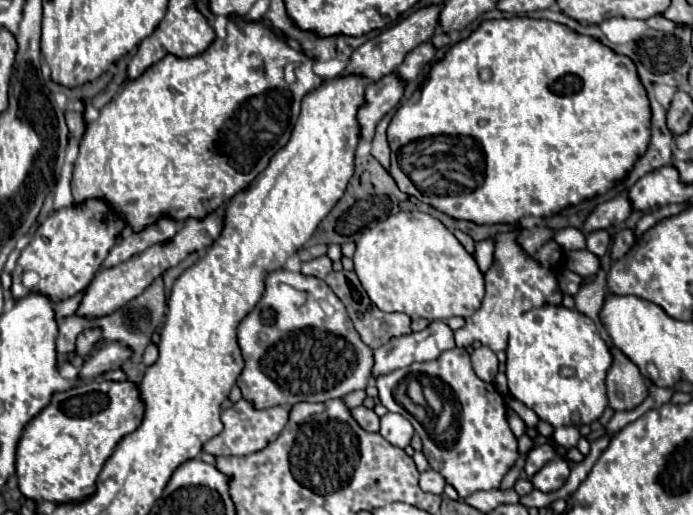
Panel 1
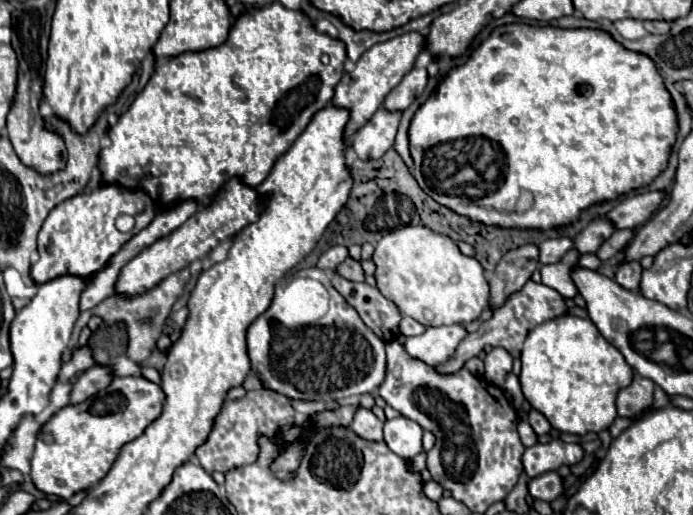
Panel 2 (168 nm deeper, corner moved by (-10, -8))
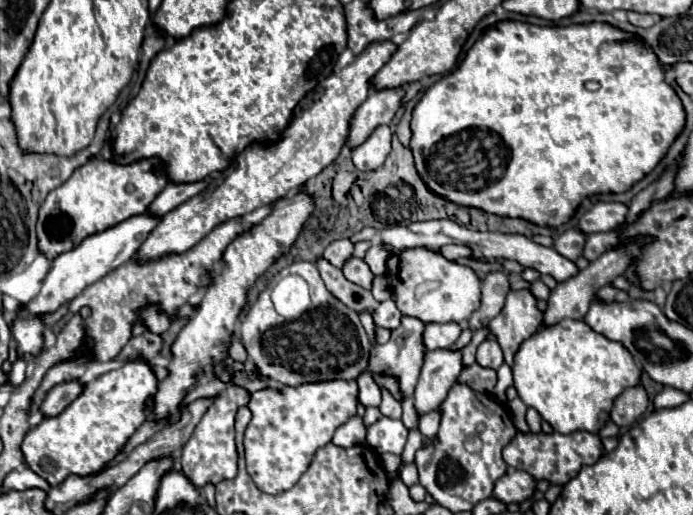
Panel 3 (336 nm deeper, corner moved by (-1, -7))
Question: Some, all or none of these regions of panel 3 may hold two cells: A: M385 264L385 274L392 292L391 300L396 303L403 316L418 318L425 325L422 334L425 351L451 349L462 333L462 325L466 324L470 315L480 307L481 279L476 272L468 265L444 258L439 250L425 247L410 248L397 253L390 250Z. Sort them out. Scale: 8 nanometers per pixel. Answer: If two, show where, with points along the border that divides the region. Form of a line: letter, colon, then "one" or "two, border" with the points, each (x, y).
A: two, border (462, 324), (456, 321), (448, 321), (430, 322), (425, 325)

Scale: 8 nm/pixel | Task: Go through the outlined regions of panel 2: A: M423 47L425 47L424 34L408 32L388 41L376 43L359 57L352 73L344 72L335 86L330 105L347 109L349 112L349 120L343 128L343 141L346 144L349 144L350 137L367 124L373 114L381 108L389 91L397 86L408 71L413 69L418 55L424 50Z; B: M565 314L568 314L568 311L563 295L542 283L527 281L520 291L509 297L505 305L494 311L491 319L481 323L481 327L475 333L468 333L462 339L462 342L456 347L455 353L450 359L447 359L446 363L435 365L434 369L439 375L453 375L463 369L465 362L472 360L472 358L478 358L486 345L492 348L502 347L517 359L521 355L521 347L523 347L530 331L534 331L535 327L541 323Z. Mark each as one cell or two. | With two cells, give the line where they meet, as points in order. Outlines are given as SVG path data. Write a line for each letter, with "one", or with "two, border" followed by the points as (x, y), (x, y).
A: one
B: one

